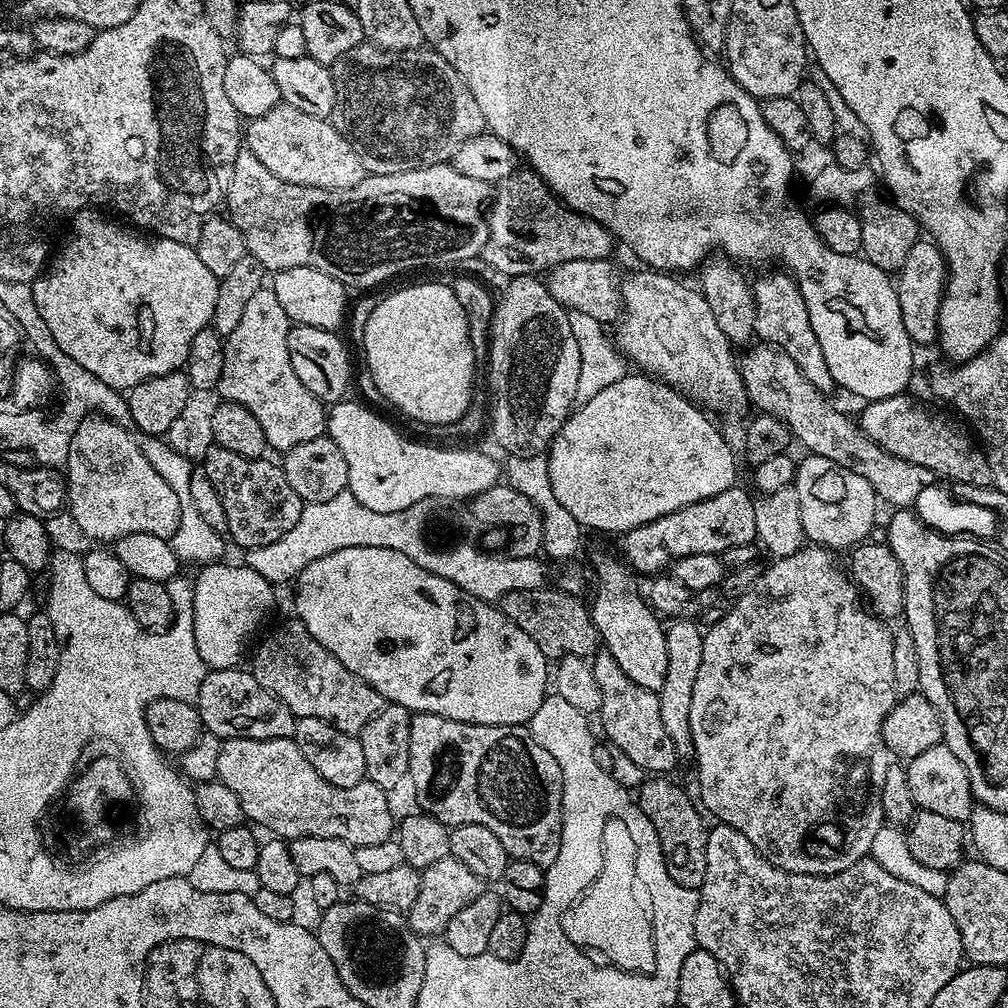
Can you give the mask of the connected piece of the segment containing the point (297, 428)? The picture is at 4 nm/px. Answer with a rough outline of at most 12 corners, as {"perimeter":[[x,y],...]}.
{"perimeter":[[271,286],[224,340],[218,392],[280,454],[326,432]]}

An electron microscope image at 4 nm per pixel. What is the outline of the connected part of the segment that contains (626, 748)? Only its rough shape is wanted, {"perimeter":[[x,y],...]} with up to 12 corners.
{"perimeter":[[591,657],[609,745],[648,774],[668,774],[676,747],[657,693]]}

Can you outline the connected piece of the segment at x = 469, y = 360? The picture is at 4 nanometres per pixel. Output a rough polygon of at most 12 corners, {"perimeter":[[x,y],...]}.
{"perimeter":[[447,283],[364,324],[373,386],[424,426],[466,414],[478,361]]}

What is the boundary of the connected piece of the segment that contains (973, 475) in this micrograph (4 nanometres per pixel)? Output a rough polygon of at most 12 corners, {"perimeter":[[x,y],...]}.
{"perimeter":[[901,394],[865,403],[882,450],[956,484],[993,487],[983,447]]}

